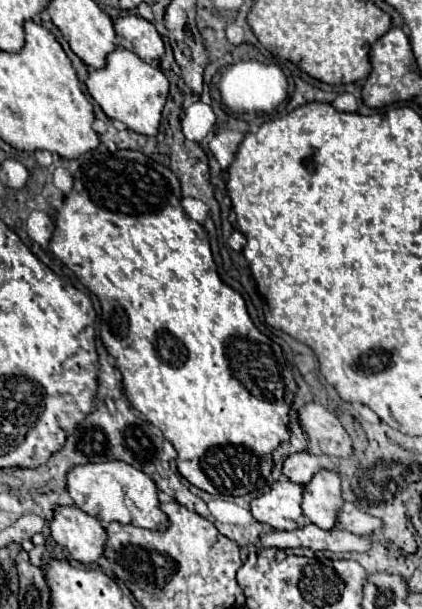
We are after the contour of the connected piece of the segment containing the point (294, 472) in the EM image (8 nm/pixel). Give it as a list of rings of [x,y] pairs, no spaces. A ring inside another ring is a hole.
[[[301,451],[301,453],[293,453],[289,455],[285,461],[283,461],[283,475],[293,481],[293,483],[299,483],[299,485],[305,485],[309,483],[309,479],[313,477],[315,471],[319,469],[333,469],[333,461],[329,457],[323,457],[323,455],[311,455],[307,451]]]

